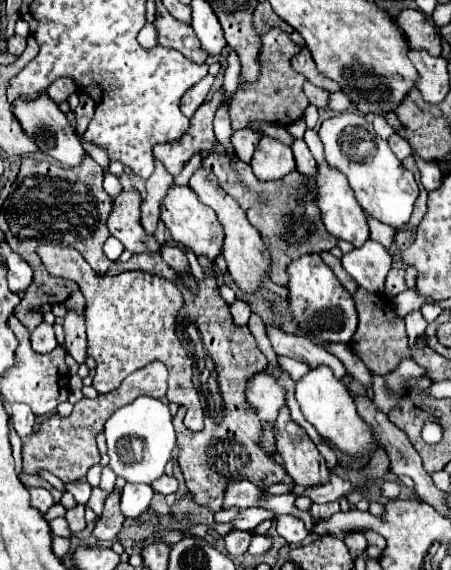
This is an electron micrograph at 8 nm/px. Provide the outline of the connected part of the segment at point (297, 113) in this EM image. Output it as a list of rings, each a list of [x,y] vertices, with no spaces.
[[[270,30],[262,34],[260,42],[262,46],[258,52],[258,64],[260,64],[258,80],[252,84],[240,84],[228,102],[228,116],[232,120],[234,130],[246,128],[250,122],[270,122],[270,124],[290,126],[302,118],[306,106],[310,104],[302,90],[306,78],[294,72],[290,66],[292,56],[298,54],[302,48],[294,44],[290,36],[282,30]]]

